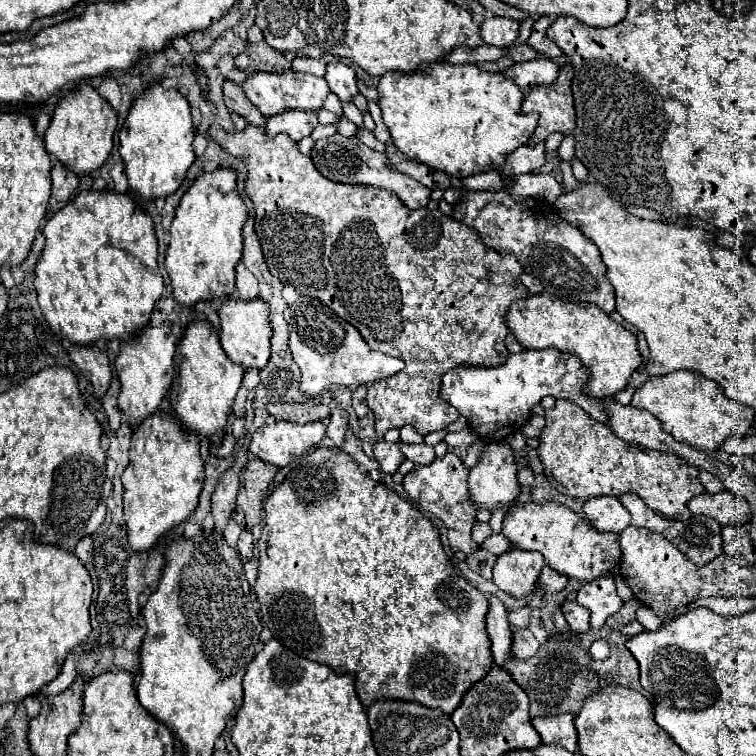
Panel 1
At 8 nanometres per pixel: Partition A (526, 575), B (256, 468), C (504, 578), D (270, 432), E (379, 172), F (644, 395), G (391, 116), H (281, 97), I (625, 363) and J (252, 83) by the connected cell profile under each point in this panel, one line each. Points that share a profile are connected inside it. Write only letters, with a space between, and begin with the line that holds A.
A C
B
D
E
F
G
H J
I

